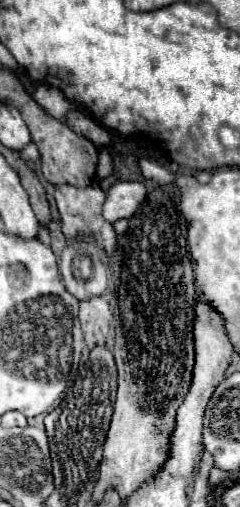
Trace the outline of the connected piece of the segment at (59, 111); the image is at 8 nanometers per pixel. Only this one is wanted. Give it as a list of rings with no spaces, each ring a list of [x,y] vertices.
[[[41,85],[35,89],[33,99],[45,109],[45,113],[49,113],[55,119],[65,121],[65,113],[69,111],[69,101],[59,89],[49,87],[49,85]]]

